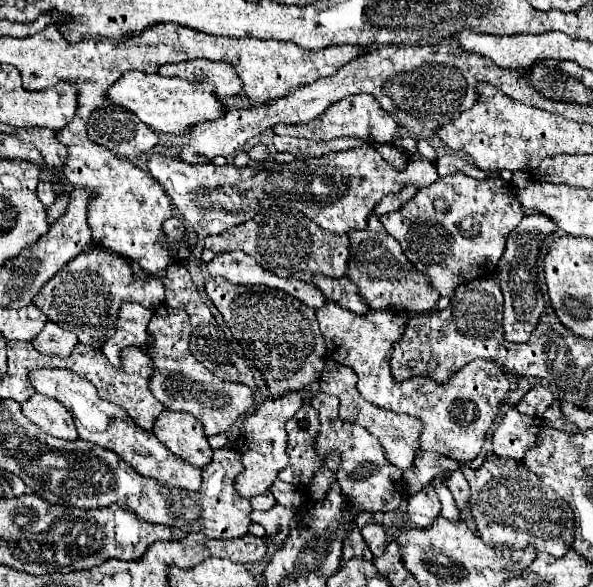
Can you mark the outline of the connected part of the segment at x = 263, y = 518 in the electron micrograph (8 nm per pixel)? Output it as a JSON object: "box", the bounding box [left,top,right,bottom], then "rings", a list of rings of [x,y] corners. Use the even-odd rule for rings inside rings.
{"box":[251,506,293,548],"rings":[[[275,506],[267,512],[253,510],[251,520],[261,524],[267,532],[267,538],[279,548],[289,534],[289,526],[291,526],[291,520],[293,520],[293,510],[287,510],[283,506]]]}

